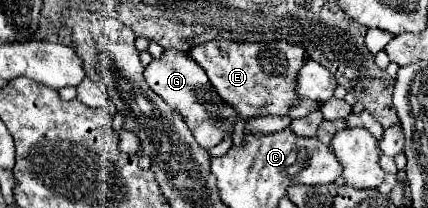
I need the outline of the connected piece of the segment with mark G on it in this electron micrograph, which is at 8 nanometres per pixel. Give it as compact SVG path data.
M168 49L166 53L162 53L162 57L150 61L144 71L144 77L152 91L158 93L174 111L182 115L200 147L212 149L226 135L232 133L238 119L238 111L234 111L234 107L230 107L228 103L222 103L222 97L216 95L214 87L210 87L206 73L186 53L178 49Z

